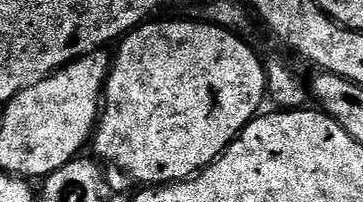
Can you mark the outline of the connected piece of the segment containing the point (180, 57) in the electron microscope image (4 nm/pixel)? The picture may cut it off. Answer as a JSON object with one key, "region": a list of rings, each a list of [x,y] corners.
{"region":[[[166,20],[163,24],[154,24],[155,22],[143,22],[138,25],[137,28],[132,32],[126,33],[125,36],[122,37],[120,43],[117,45],[118,53],[113,53],[112,63],[110,66],[110,77],[106,80],[106,91],[104,93],[104,99],[102,101],[102,110],[98,117],[98,122],[94,130],[94,134],[92,137],[92,149],[94,148],[93,155],[97,157],[99,161],[105,162],[107,165],[113,166],[117,171],[126,173],[127,177],[135,185],[138,186],[157,186],[160,184],[177,184],[180,180],[188,180],[191,176],[197,176],[202,169],[207,168],[214,160],[218,159],[219,156],[225,152],[226,147],[231,144],[232,141],[235,140],[239,136],[242,131],[246,127],[249,126],[250,121],[254,119],[255,116],[259,115],[260,109],[258,108],[262,104],[262,99],[265,101],[268,96],[268,85],[266,83],[266,70],[267,65],[265,63],[262,64],[262,60],[257,56],[256,53],[253,52],[252,49],[249,48],[248,45],[245,44],[243,37],[241,35],[235,34],[233,32],[228,31],[226,28],[220,28],[217,24],[212,24],[209,22],[201,22],[202,24],[197,24],[194,20]]]}

